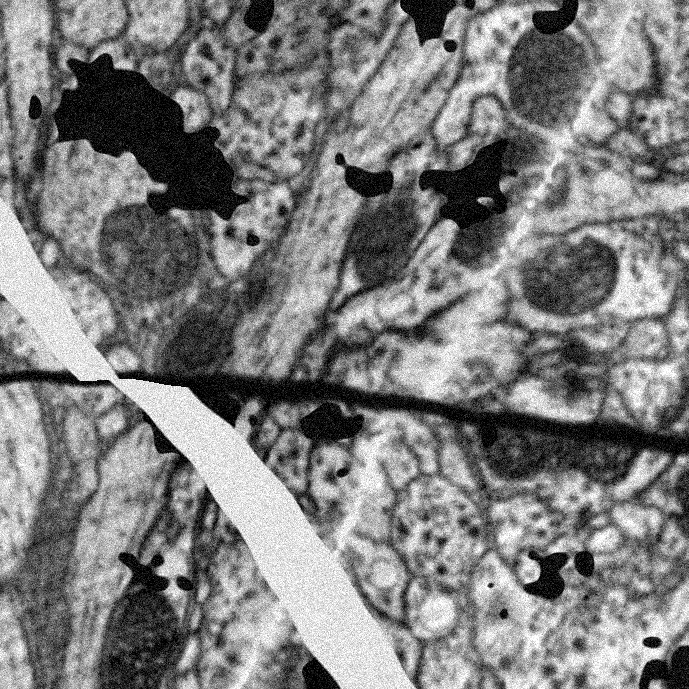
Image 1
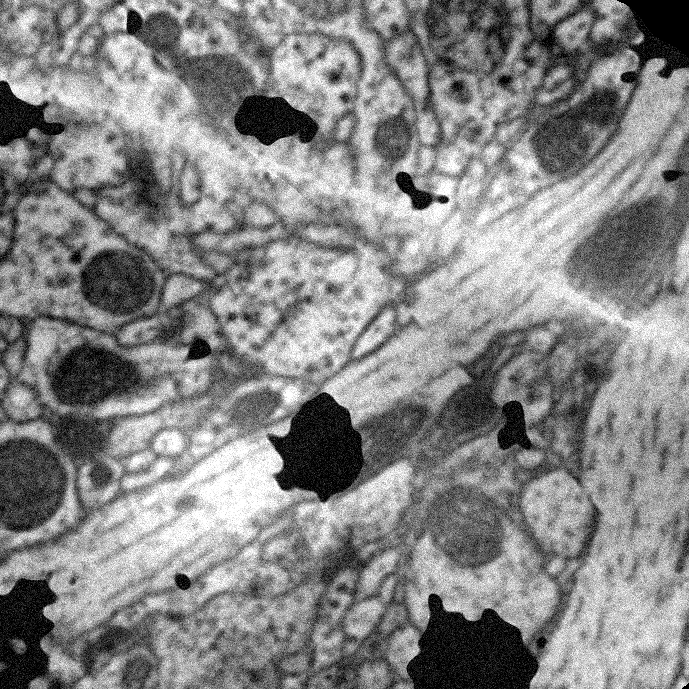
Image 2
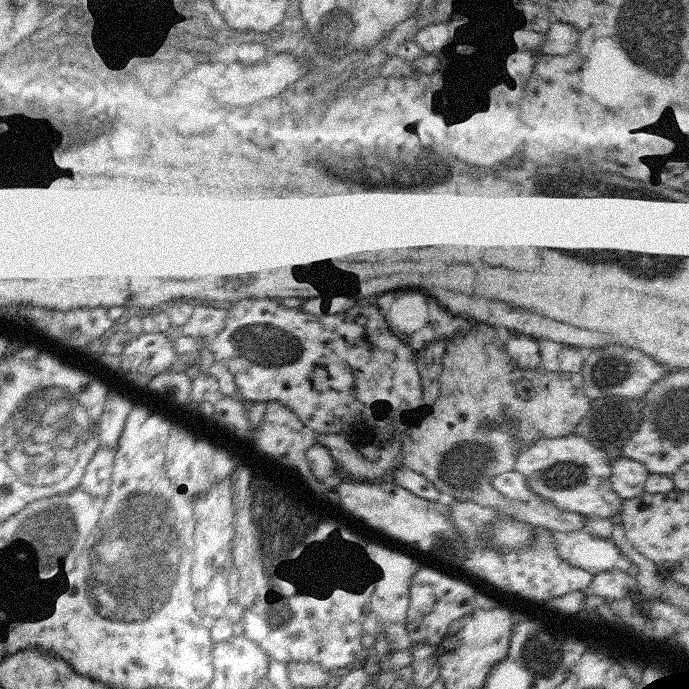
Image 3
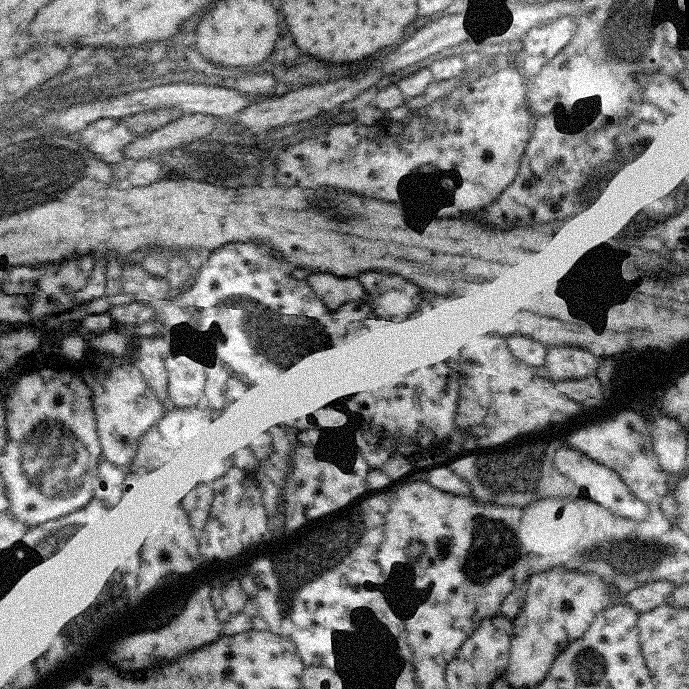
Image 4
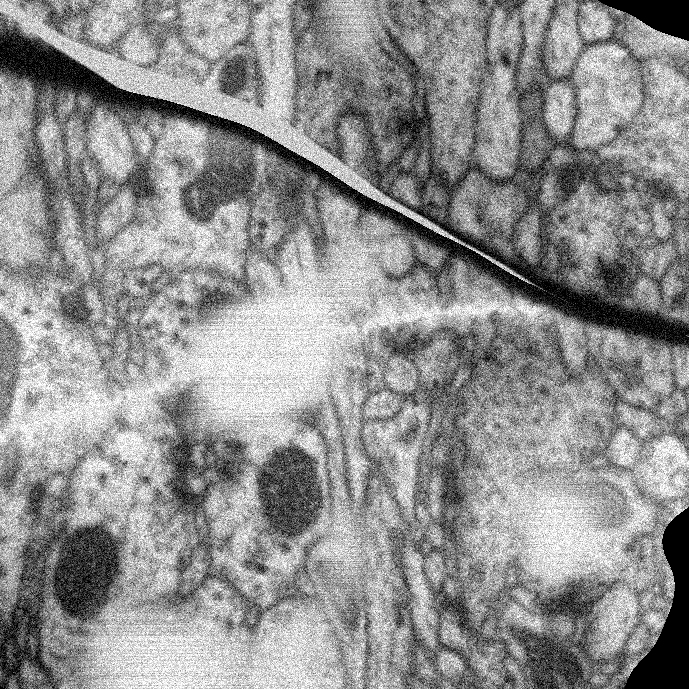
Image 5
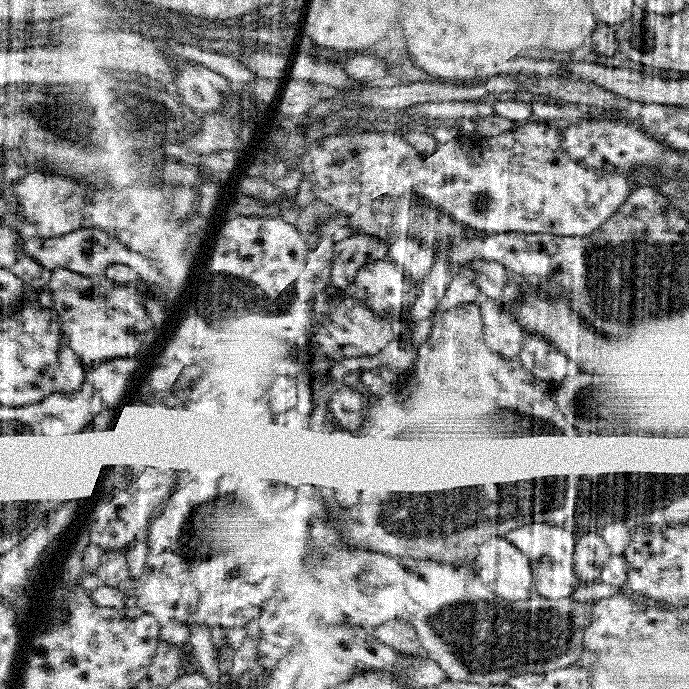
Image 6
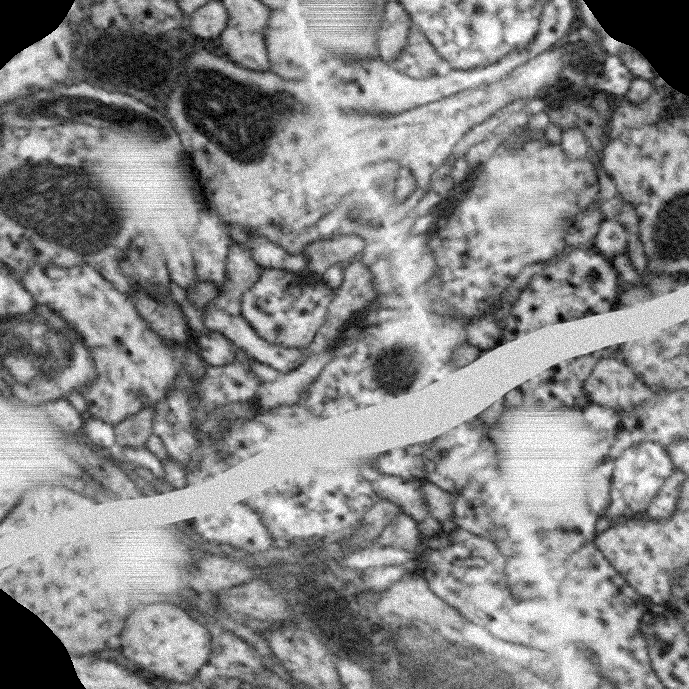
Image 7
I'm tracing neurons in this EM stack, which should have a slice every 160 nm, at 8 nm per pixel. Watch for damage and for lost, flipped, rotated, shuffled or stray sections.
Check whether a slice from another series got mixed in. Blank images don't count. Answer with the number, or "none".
5

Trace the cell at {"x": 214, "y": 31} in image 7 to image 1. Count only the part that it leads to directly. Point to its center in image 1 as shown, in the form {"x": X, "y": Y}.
{"x": 594, "y": 124}

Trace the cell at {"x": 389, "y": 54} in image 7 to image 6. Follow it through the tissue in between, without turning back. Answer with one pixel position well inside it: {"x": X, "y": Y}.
{"x": 400, "y": 635}

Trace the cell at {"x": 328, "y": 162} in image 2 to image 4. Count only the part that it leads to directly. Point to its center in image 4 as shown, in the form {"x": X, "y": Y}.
{"x": 182, "y": 434}

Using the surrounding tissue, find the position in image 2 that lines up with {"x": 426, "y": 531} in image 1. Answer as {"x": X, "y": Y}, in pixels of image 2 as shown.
{"x": 336, "y": 78}

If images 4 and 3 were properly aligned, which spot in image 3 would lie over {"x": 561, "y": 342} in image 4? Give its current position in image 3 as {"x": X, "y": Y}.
{"x": 548, "y": 333}

